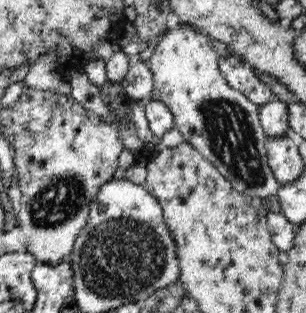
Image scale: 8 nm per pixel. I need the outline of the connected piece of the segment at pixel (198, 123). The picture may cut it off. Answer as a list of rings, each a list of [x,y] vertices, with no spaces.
[[[181,22],[177,30],[168,31],[149,59],[153,85],[160,91],[161,102],[172,113],[174,127],[180,131],[183,141],[210,161],[236,192],[250,200],[276,195],[281,184],[268,164],[267,137],[260,122],[259,107],[241,91],[230,87],[221,74],[219,55],[212,50],[212,39],[207,33],[184,26]]]

